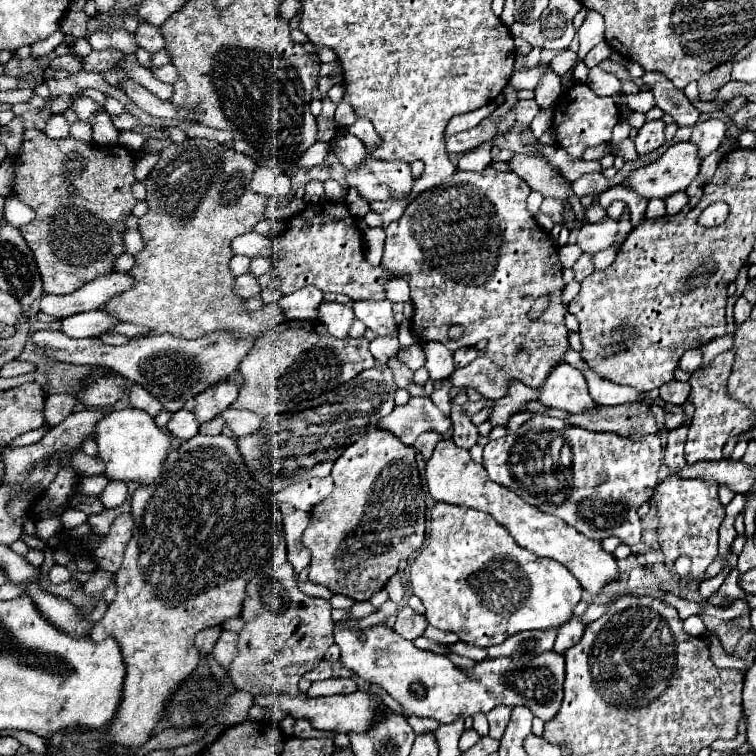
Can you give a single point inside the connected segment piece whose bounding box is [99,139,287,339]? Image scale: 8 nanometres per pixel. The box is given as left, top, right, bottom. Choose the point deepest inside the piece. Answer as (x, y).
(199, 200)

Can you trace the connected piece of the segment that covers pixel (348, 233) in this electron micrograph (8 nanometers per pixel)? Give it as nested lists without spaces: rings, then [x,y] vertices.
[[[319,203],[315,205],[307,205],[297,217],[293,217],[291,221],[287,221],[285,233],[275,237],[273,243],[273,267],[259,277],[261,287],[279,287],[283,291],[283,295],[297,291],[305,285],[315,285],[321,291],[333,291],[333,293],[343,293],[347,297],[351,297],[353,301],[357,299],[385,299],[385,291],[383,291],[383,283],[395,275],[389,275],[389,271],[385,271],[383,267],[371,267],[365,257],[363,257],[363,243],[361,243],[361,231],[357,227],[357,221],[349,215],[347,205],[343,203]]]

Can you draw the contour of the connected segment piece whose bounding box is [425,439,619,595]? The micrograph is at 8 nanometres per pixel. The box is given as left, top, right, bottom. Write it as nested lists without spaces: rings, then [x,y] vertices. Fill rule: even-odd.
[[[443,439],[441,443],[437,443],[431,459],[427,461],[425,475],[427,475],[429,493],[433,495],[435,501],[473,507],[477,511],[485,511],[493,515],[493,519],[501,523],[521,547],[533,551],[539,557],[551,557],[563,563],[591,595],[597,595],[605,583],[619,577],[617,559],[611,553],[605,553],[599,541],[581,535],[565,521],[539,511],[537,507],[525,503],[519,495],[513,495],[513,491],[509,491],[507,487],[493,483],[487,477],[487,471],[469,457],[469,451],[459,449],[451,439]]]

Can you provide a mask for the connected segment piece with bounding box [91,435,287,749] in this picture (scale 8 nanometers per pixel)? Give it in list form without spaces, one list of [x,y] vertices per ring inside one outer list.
[[[195,435],[195,437],[187,439],[179,449],[171,451],[171,455],[165,459],[165,467],[163,467],[163,473],[157,477],[157,483],[153,483],[153,487],[139,487],[133,493],[131,503],[133,503],[131,515],[135,519],[135,529],[133,529],[133,537],[131,537],[131,541],[129,541],[129,545],[125,549],[123,565],[117,571],[117,595],[115,595],[115,601],[109,605],[107,613],[103,615],[103,619],[95,623],[95,627],[91,631],[91,639],[93,641],[105,641],[107,637],[117,639],[117,643],[121,647],[121,653],[123,653],[123,659],[125,659],[125,669],[127,669],[119,713],[117,713],[117,719],[111,725],[109,733],[103,735],[103,743],[105,743],[103,747],[111,747],[113,743],[121,743],[125,747],[135,749],[135,747],[141,747],[149,739],[151,729],[159,723],[159,719],[163,715],[165,699],[169,699],[169,691],[173,691],[173,687],[177,687],[175,683],[185,679],[185,677],[189,677],[189,673],[193,673],[195,667],[199,665],[201,655],[199,655],[199,651],[197,651],[197,647],[193,643],[197,631],[221,625],[229,617],[239,617],[241,615],[241,605],[243,605],[243,599],[245,599],[245,585],[249,583],[249,579],[253,579],[253,575],[257,575],[265,567],[271,567],[271,565],[279,567],[281,563],[285,563],[287,553],[285,553],[285,537],[283,537],[283,515],[279,511],[279,503],[275,499],[275,493],[269,491],[267,487],[263,487],[251,475],[251,471],[245,465],[245,461],[243,461],[243,457],[239,453],[239,447],[237,447],[233,437],[225,437],[225,435],[215,435],[215,437]]]

